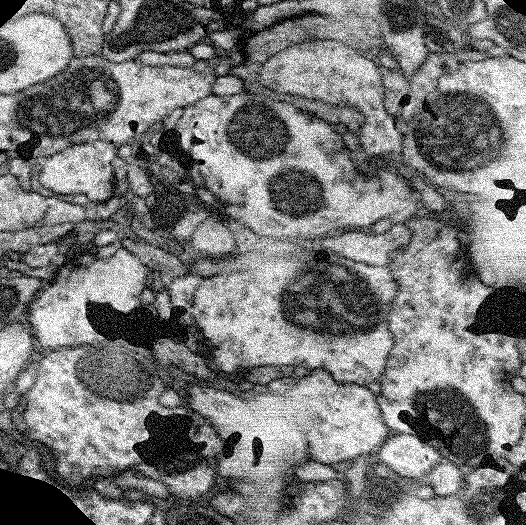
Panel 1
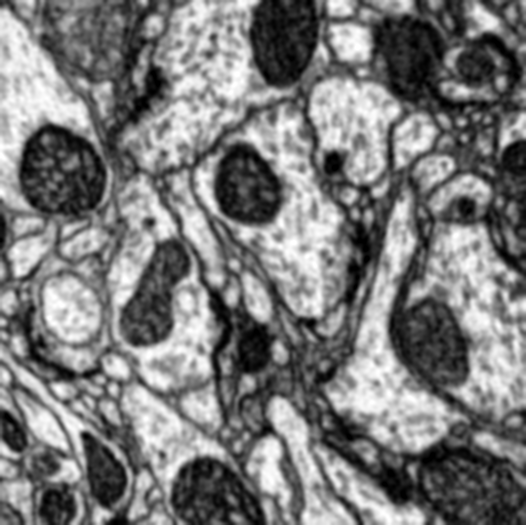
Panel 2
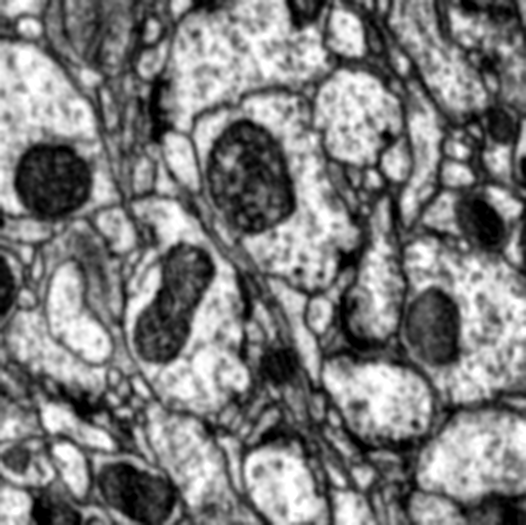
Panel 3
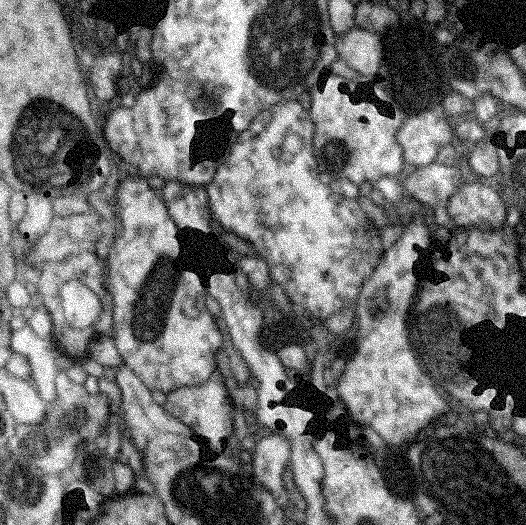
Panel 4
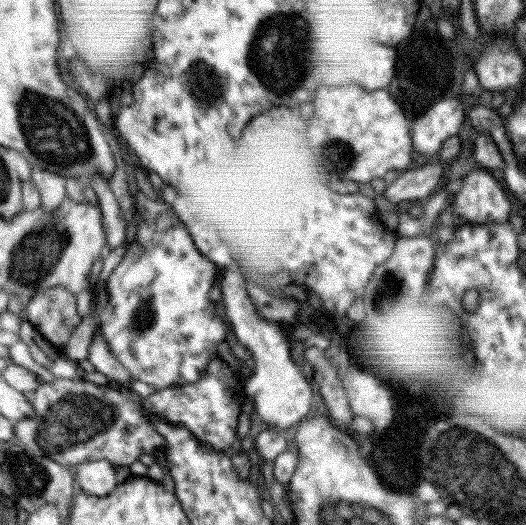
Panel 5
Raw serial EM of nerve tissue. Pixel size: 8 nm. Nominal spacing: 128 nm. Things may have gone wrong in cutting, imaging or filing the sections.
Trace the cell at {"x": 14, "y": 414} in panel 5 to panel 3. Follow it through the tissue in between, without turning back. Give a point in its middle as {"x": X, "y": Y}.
{"x": 71, "y": 461}

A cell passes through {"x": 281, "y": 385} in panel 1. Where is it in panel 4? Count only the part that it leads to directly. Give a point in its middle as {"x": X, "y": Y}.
{"x": 345, "y": 187}

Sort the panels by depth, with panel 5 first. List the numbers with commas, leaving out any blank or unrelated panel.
5, 4, 2, 1, 3

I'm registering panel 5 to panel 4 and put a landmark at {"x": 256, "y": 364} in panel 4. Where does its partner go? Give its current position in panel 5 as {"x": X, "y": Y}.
{"x": 263, "y": 357}

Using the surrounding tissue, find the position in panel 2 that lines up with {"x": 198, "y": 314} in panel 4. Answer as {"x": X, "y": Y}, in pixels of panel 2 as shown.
{"x": 197, "y": 307}

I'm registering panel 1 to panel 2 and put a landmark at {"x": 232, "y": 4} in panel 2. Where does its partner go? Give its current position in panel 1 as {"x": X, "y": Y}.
{"x": 496, "y": 379}

